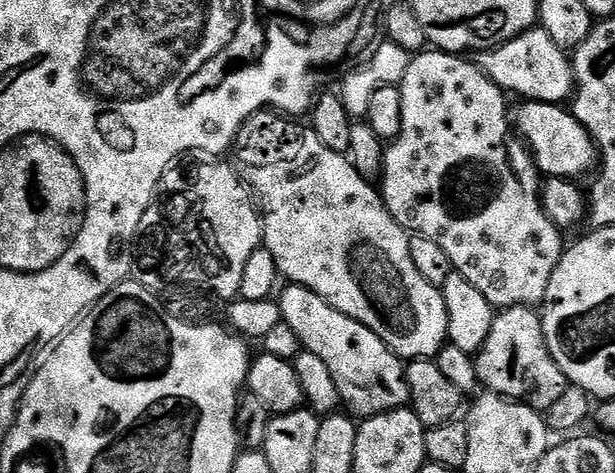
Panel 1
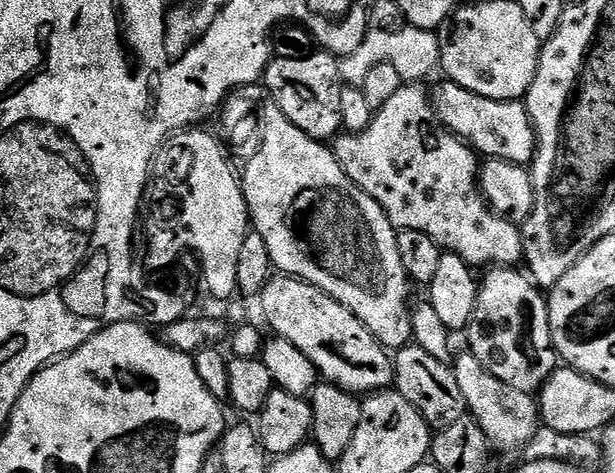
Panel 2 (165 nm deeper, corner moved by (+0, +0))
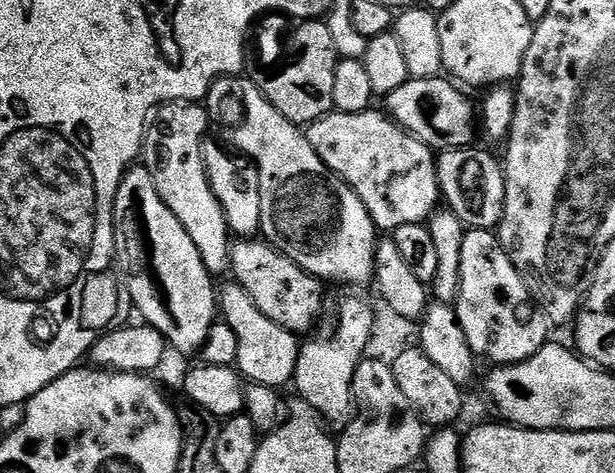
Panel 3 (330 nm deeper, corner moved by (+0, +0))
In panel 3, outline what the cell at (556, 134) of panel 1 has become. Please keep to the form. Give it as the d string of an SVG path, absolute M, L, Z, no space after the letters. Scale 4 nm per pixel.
M443 75L417 80L410 78L406 82L402 82L402 86L398 86L398 90L390 90L390 94L386 97L386 104L388 104L386 112L399 128L405 128L414 138L421 140L427 148L433 150L466 148L475 141L472 139L476 136L476 128L478 132L478 112L477 109L476 112L472 109L471 102L459 90L461 91L451 79L445 78Z

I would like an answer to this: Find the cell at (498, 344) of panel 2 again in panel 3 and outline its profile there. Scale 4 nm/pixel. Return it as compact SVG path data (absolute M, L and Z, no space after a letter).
M487 228L465 231L460 289L454 307L470 350L478 358L484 359L485 356L493 360L493 365L503 366L528 360L549 343L549 321L537 308L526 282L522 282L495 231Z

